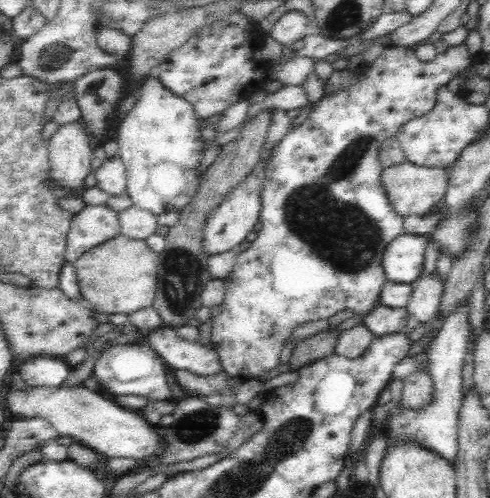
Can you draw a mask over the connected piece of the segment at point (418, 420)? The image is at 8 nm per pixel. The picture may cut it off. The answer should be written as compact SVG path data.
M468 298L448 315L443 327L439 329L429 343L427 349L429 362L429 375L433 380L433 403L425 405L423 411L405 411L403 415L398 407L393 409L387 419L390 419L390 430L386 433L392 442L398 442L405 438L413 439L437 452L453 463L457 453L458 417L462 404L461 382L463 377L463 365L467 354L469 340L473 325L469 318Z

